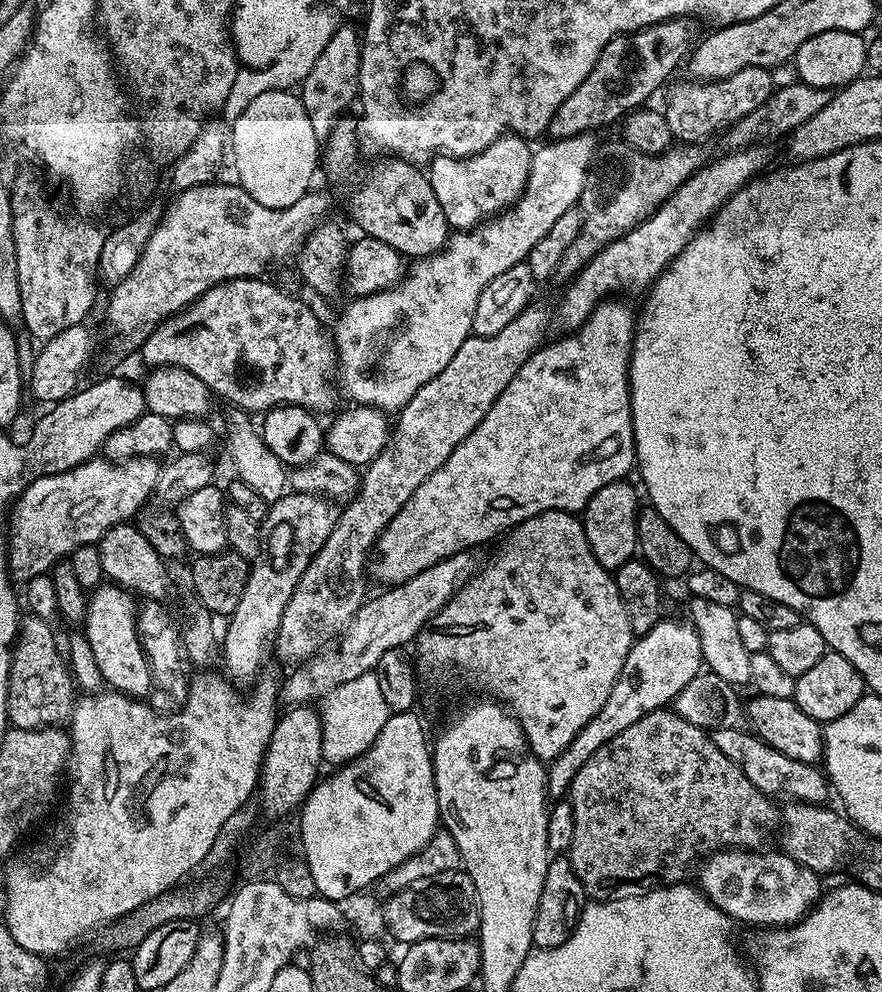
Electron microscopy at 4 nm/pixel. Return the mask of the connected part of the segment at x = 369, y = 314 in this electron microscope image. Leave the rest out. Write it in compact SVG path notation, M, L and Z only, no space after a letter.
M592 134L571 136L565 140L552 140L538 147L532 153L532 165L524 193L511 208L487 219L483 224L471 230L456 230L449 235L444 248L433 256L417 259L416 264L407 269L406 275L395 288L387 288L384 292L375 292L369 296L357 296L349 299L344 313L336 320L336 329L331 329L332 342L336 346L336 363L338 365L338 384L349 396L351 403L366 408L377 408L385 414L399 413L400 409L430 382L430 378L438 378L442 370L458 354L458 346L473 335L474 309L478 306L478 297L482 290L498 274L510 270L510 266L525 263L538 243L544 237L554 221L566 210L577 207L580 203L582 186L588 177L588 169L598 152L597 137Z

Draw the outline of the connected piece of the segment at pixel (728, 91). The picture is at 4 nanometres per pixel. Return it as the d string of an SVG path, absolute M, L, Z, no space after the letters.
M747 68L730 74L725 80L688 82L685 88L674 89L668 96L668 105L662 108L673 137L685 144L699 145L711 132L727 129L767 102L774 89L772 76L766 68Z

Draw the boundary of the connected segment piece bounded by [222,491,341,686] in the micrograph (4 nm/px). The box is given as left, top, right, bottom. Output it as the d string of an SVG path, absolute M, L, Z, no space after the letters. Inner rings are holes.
M289 491L269 503L268 512L260 524L263 555L249 567L246 590L242 590L242 599L238 606L234 606L227 621L224 638L222 634L222 667L227 679L243 686L251 685L261 675L264 659L273 655L282 614L306 566L310 566L312 556L318 554L326 538L330 538L330 530L334 530L340 513L341 509L333 501L305 492Z

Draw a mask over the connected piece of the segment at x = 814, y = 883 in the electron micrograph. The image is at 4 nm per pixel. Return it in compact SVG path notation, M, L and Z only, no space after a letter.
M725 849L715 852L701 863L698 887L708 900L737 923L760 924L764 928L789 927L811 911L824 892L819 873L797 864L783 852L761 852L747 849Z

